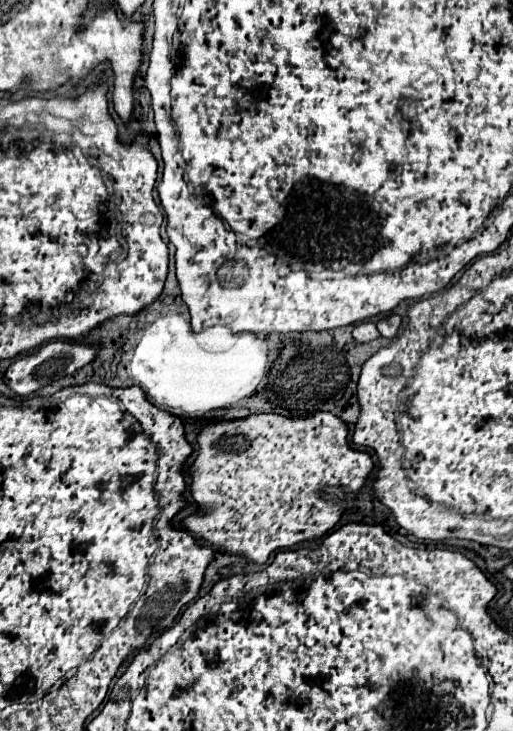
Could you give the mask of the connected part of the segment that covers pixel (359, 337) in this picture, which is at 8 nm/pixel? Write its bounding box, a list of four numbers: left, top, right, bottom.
[353,321,379,343]

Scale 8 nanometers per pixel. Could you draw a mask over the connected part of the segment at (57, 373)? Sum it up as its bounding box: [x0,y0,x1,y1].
[3,339,97,397]

